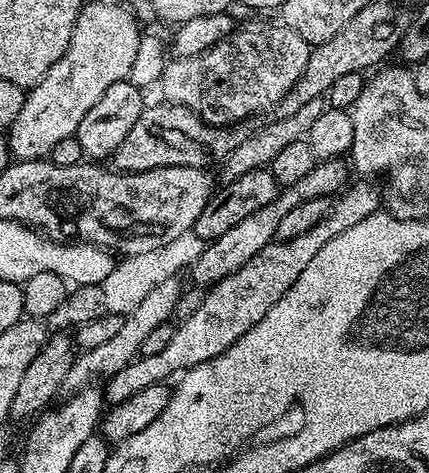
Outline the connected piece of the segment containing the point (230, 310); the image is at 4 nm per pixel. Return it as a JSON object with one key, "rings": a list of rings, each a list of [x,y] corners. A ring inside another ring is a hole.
{"rings":[[[375,182],[359,183],[363,184],[352,183],[334,197],[326,218],[317,222],[317,226],[293,239],[271,241],[253,258],[249,258],[239,270],[212,285],[207,291],[204,302],[201,302],[200,309],[176,325],[172,341],[161,350],[160,354],[136,357],[129,366],[125,366],[117,374],[106,379],[104,383],[106,386],[103,386],[104,401],[111,406],[119,404],[147,386],[155,385],[157,382],[164,383],[173,373],[173,375],[181,374],[197,367],[201,362],[211,360],[217,354],[223,353],[237,338],[243,337],[273,305],[281,300],[289,287],[297,282],[302,271],[309,266],[314,255],[326,243],[345,230],[349,230],[349,226],[357,226],[357,222],[369,218],[369,214],[380,211],[380,185]]]}

